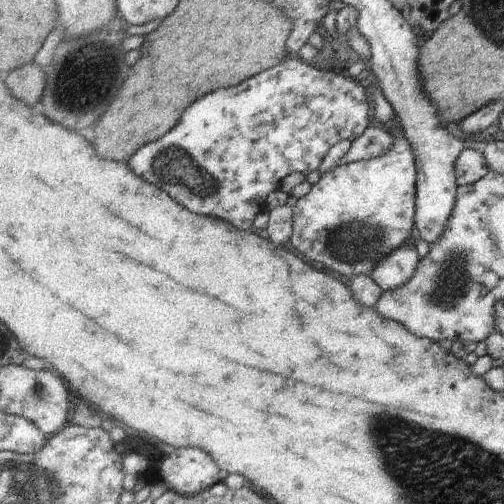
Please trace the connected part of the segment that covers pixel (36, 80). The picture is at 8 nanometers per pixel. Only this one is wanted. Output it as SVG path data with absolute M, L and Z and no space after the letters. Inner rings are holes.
M35 63L11 70L7 74L5 82L11 88L11 92L15 92L15 96L19 96L19 100L23 100L25 104L33 104L33 102L41 100L47 78L45 78L45 72L41 70L41 66Z

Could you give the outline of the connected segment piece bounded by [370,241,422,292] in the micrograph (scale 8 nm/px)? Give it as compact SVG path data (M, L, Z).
M414 241L405 243L382 258L372 270L370 277L384 292L401 288L415 276L421 259Z

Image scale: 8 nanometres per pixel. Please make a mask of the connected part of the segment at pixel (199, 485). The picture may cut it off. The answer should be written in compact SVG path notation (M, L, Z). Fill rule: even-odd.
M179 447L164 456L159 475L181 496L196 495L223 482L221 469L211 453L195 447Z

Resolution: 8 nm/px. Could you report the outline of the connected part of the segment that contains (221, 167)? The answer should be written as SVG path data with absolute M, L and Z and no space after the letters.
M289 56L281 64L266 70L263 74L259 74L259 76L255 76L251 80L247 80L247 82L243 82L243 84L239 84L239 86L235 86L235 88L227 88L227 90L219 90L219 92L207 94L201 100L197 100L195 104L191 104L191 108L187 108L187 112L183 114L183 120L179 120L179 124L167 136L163 136L163 140L157 140L157 142L153 142L149 146L142 146L131 156L129 164L131 164L131 168L133 172L137 173L137 176L143 177L143 180L151 182L151 184L157 184L171 198L179 200L191 212L217 216L217 218L227 220L229 224L233 224L233 226L237 226L241 230L248 231L253 228L255 216L265 209L267 196L282 187L281 180L285 179L285 176L293 173L306 175L309 172L313 172L313 170L318 170L327 153L335 144L342 140L357 140L374 123L372 113L373 105L369 89L361 86L354 78L339 74L337 69L322 69L312 65L311 62L301 60L297 56Z

